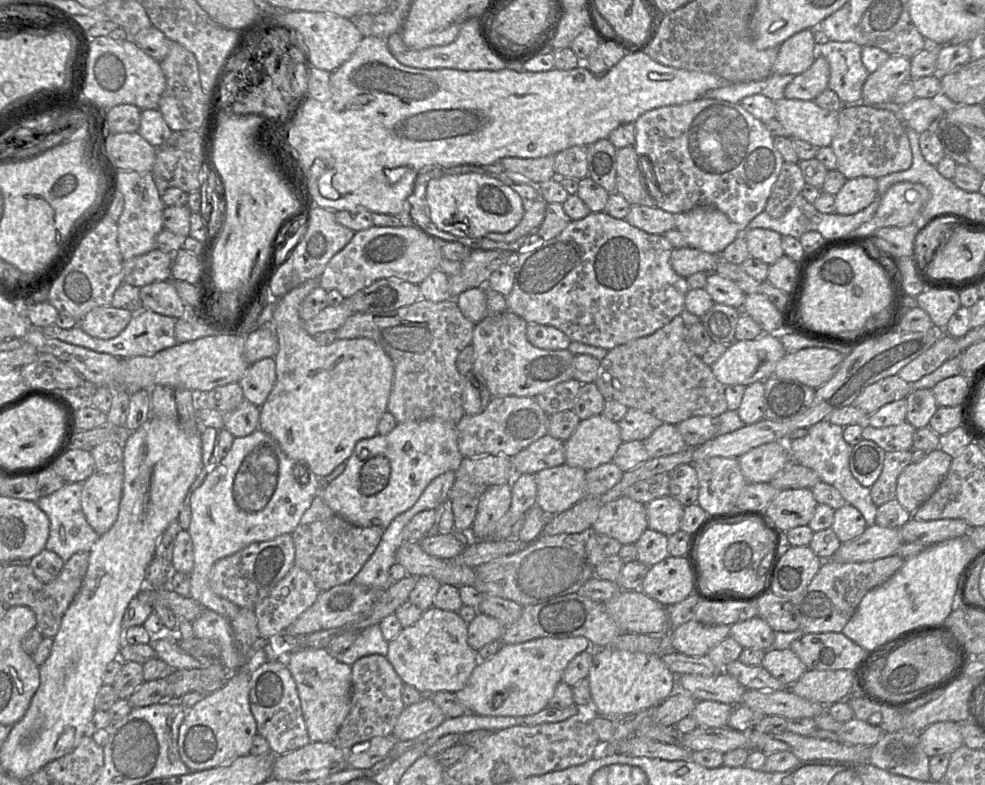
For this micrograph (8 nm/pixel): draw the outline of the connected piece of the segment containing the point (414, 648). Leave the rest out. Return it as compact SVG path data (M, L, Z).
M430 607L424 611L421 618L413 625L403 628L401 632L388 643L387 658L403 684L417 689L422 695L437 692L456 693L462 690L470 678L474 668L479 663L478 651L468 644L468 623L459 612Z

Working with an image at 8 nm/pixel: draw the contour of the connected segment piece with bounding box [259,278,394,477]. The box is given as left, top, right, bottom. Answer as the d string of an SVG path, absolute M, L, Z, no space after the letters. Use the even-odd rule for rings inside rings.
M320 278L309 279L275 301L272 328L279 344L275 356L276 383L260 407L259 429L277 441L288 458L304 462L317 477L325 477L349 459L358 441L378 434L379 421L387 411L394 366L385 350L371 339L337 339L330 345L321 345L305 331L299 309L304 299L319 286Z

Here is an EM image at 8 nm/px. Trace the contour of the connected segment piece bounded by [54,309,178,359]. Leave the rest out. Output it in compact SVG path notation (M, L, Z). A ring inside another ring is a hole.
M142 309L137 313L133 313L133 318L118 336L108 340L91 337L79 325L70 329L62 329L54 324L54 329L56 338L63 342L82 346L96 352L107 353L116 358L150 357L178 344L175 337L176 320L176 318L164 316L149 309Z

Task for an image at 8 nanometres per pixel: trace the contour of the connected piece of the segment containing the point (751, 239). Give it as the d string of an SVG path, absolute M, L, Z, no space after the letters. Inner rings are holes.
M766 228L747 229L741 233L751 257L770 265L784 255L782 235Z

